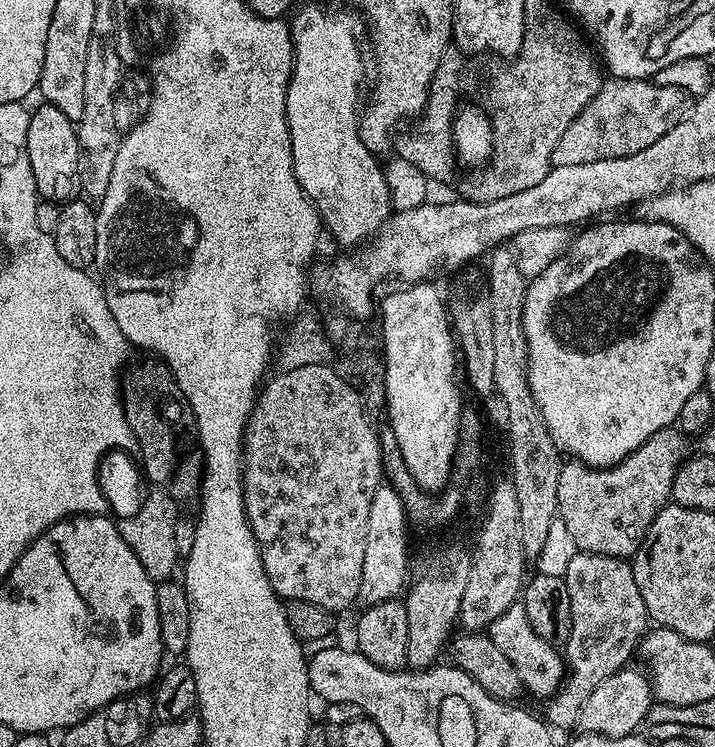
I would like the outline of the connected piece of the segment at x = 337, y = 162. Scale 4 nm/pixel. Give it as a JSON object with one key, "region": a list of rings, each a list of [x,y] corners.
{"region":[[[308,4],[305,8],[297,7],[290,16],[290,27],[292,30],[292,76],[288,80],[288,89],[286,90],[286,122],[290,130],[290,146],[292,147],[292,169],[296,175],[298,186],[302,186],[304,195],[316,211],[320,213],[320,219],[323,227],[333,235],[337,245],[356,244],[352,246],[360,246],[369,238],[377,235],[380,228],[384,225],[388,217],[392,215],[394,207],[391,200],[390,186],[385,176],[385,169],[382,164],[376,160],[377,153],[366,150],[366,146],[360,137],[360,121],[358,119],[362,111],[362,100],[360,104],[360,87],[364,84],[364,60],[366,64],[366,56],[360,53],[360,40],[356,35],[362,32],[362,24],[359,19],[355,20],[348,12],[327,12],[324,8],[319,8],[316,4]]]}

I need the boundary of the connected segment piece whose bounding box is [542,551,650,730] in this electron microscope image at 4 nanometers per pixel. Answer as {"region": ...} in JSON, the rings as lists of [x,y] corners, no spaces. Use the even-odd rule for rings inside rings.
{"region":[[[577,551],[563,577],[566,594],[570,594],[572,623],[568,639],[562,644],[566,675],[562,687],[542,711],[543,719],[556,730],[577,727],[578,714],[582,714],[582,706],[586,706],[586,698],[590,698],[594,686],[631,661],[628,659],[639,649],[650,628],[646,602],[642,602],[642,590],[634,582],[634,570],[627,559]]]}

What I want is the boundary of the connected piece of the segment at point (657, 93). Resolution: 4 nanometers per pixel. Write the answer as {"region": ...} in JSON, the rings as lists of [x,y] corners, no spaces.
{"region":[[[608,78],[601,83],[598,94],[570,122],[566,134],[554,146],[555,166],[579,166],[581,162],[602,162],[606,158],[626,158],[646,150],[658,142],[662,134],[674,130],[688,116],[690,96],[678,86],[658,86],[655,79],[621,80]]]}

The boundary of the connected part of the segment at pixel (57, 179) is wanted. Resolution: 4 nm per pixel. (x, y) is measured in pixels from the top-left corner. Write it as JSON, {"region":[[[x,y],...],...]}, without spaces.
{"region":[[[40,102],[28,117],[26,150],[30,154],[30,170],[34,170],[36,194],[44,202],[67,202],[81,195],[78,178],[78,138],[76,125],[58,106]]]}

